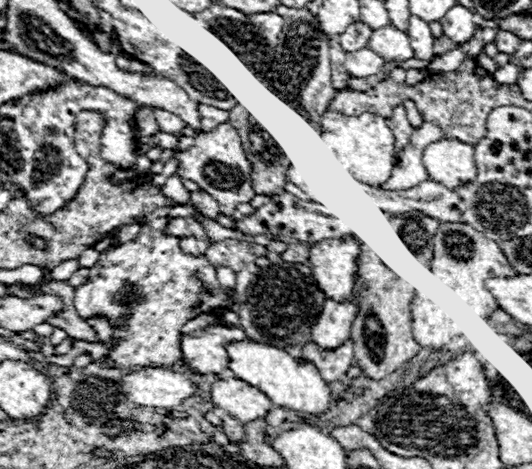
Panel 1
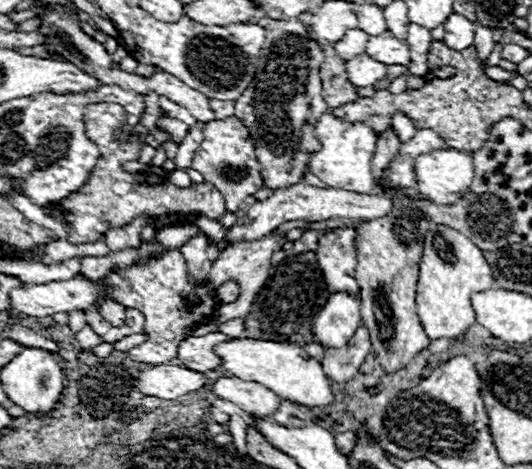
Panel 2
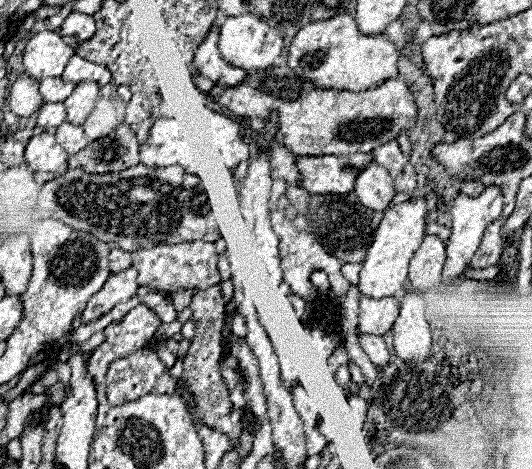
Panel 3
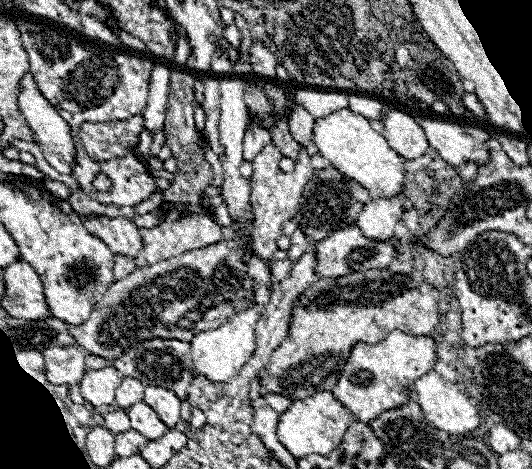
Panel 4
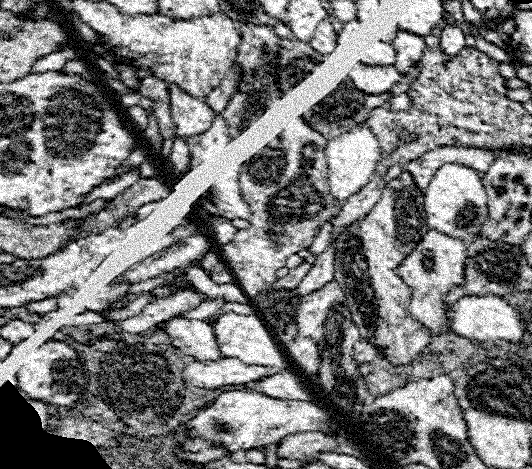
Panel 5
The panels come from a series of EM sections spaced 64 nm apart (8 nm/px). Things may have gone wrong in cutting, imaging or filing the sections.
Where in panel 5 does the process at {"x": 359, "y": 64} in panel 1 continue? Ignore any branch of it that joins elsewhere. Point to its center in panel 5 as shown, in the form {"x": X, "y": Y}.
{"x": 373, "y": 81}

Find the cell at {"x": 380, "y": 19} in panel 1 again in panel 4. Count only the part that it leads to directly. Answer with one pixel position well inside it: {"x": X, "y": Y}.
{"x": 117, "y": 421}

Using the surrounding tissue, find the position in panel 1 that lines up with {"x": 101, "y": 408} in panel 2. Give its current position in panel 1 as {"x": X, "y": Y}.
{"x": 94, "y": 415}

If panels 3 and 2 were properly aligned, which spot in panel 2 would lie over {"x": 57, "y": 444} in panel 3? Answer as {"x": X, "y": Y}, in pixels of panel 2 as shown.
{"x": 46, "y": 62}

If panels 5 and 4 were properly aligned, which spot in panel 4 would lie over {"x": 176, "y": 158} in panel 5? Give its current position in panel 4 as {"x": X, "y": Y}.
{"x": 157, "y": 214}

